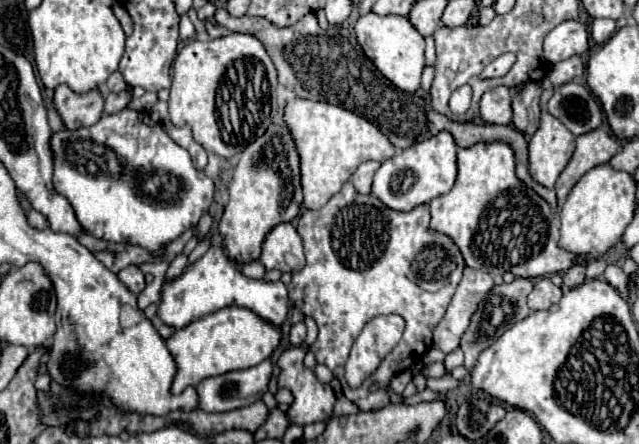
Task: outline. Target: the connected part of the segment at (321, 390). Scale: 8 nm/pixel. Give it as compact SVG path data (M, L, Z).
M287 348L277 366L281 368L281 374L279 374L279 388L287 388L291 390L293 394L293 404L287 411L287 416L292 424L299 426L305 426L318 421L328 421L332 417L333 407L336 402L335 393L333 388L329 384L321 384L315 376L313 370L305 368L303 366L303 356L305 356L305 350L303 348Z

